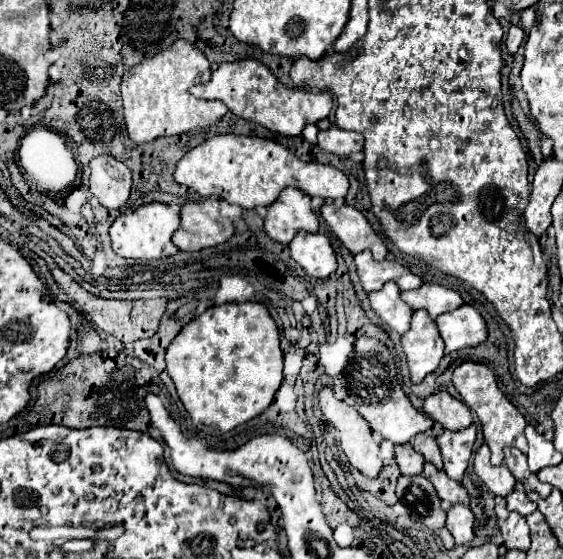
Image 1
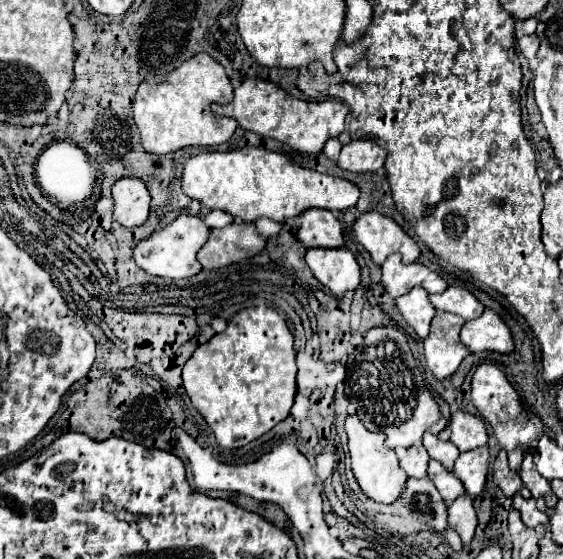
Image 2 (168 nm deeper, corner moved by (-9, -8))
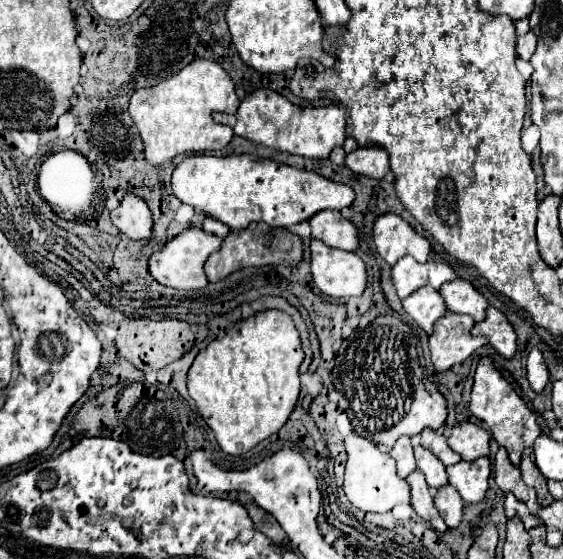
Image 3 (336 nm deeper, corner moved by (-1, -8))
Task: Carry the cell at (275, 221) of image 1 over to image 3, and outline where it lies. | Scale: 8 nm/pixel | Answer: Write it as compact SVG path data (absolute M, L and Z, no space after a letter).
M320 211L310 221L312 239L324 241L328 247L356 251L360 247L360 231L340 215L340 211Z

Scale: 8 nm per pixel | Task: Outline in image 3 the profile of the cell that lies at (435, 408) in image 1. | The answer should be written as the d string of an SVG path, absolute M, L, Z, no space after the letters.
M456 423L452 427L452 435L448 437L448 445L464 459L474 461L490 455L490 433L474 423Z

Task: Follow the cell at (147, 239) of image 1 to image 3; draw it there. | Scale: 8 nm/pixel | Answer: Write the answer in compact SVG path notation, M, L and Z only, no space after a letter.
M190 227L182 235L178 235L176 239L170 239L162 247L160 253L152 255L150 273L158 283L162 283L166 287L184 289L184 291L200 291L200 289L204 289L208 285L208 279L206 279L206 273L204 273L204 263L220 247L222 247L222 239L220 237L208 235L202 229Z

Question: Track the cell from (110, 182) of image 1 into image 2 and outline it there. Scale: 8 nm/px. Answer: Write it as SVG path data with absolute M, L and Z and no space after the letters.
M122 177L112 185L114 219L124 227L138 227L148 219L150 193L142 179Z

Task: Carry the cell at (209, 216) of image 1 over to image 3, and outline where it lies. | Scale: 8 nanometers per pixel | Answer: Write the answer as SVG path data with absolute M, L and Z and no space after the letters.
M252 223L242 231L232 231L224 243L222 249L216 251L212 257L208 257L204 269L208 275L208 281L222 281L230 273L246 267L262 267L262 265L298 265L304 259L304 241L290 233L288 229L274 229L266 223Z

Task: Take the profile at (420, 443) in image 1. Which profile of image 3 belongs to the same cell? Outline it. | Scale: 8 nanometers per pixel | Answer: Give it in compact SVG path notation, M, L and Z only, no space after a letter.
M424 429L420 435L422 435L422 445L424 445L426 449L430 449L444 465L452 465L452 463L462 461L462 457L448 447L446 437L444 437L442 433L432 431L432 429Z

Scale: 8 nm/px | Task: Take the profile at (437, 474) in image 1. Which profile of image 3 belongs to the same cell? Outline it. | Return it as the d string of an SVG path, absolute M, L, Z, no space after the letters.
M414 439L414 455L416 455L416 463L418 469L426 475L426 483L436 489L448 483L448 475L446 475L446 467L440 463L440 459L436 459L436 455L432 455L432 451L424 449L416 439Z

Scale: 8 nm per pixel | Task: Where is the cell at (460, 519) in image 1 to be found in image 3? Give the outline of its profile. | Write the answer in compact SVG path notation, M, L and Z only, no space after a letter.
M444 485L434 493L434 507L438 509L440 517L446 521L448 527L458 527L464 513L464 501L460 493L452 485Z

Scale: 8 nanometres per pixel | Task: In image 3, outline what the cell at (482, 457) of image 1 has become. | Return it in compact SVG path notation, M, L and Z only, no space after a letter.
M500 447L498 453L496 453L496 481L498 481L498 487L508 493L516 487L516 483L520 481L520 473L518 473L518 467L510 463L508 455L506 455L506 449Z

